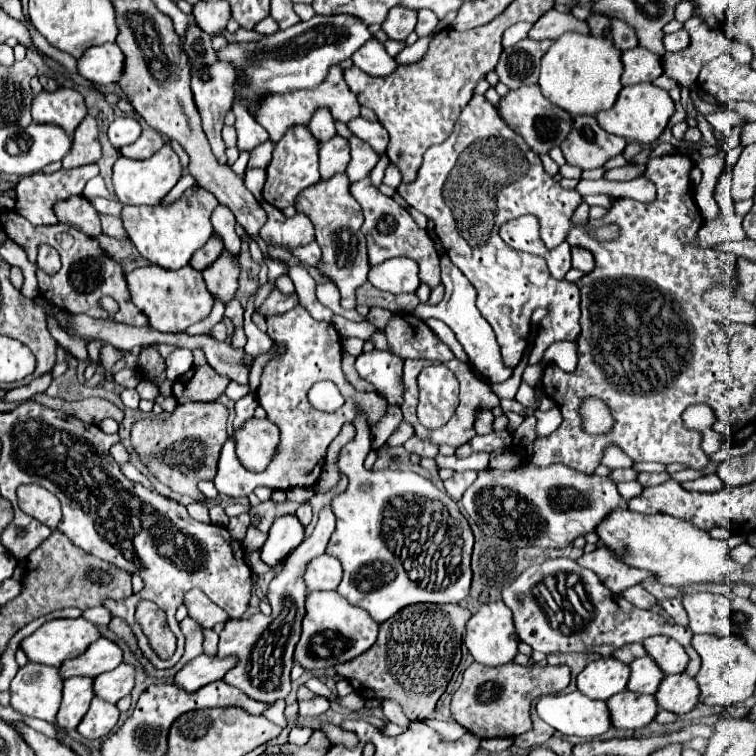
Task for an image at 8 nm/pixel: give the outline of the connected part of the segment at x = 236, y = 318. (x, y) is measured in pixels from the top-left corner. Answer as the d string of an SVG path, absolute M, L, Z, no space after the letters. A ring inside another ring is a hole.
M231 299L231 303L227 303L225 317L229 317L235 325L241 327L241 323L243 323L243 307L241 307L239 299Z

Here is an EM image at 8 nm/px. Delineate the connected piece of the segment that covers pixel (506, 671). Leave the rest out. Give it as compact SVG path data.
M471 663L465 673L461 687L453 693L451 713L457 723L461 723L469 733L487 737L517 737L531 729L529 707L531 701L545 693L559 693L569 685L567 665L545 665L545 667L521 667L517 663L507 663L499 667L485 667L481 663Z

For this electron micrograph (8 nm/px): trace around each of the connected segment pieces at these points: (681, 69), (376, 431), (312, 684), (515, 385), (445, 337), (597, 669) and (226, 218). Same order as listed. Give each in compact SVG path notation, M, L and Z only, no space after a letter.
M693 15L687 23L685 29L691 37L691 45L687 51L681 53L665 53L663 59L663 69L665 73L675 79L679 85L685 87L695 87L695 79L703 67L703 63L709 63L717 55L721 55L721 47L717 45L715 37L717 33L709 29L709 25L699 19L699 15Z
M389 407L387 409L387 415L371 429L371 443L373 443L373 449L379 449L381 445L387 443L389 435L393 433L393 429L403 421L401 417L401 409L399 407Z
M312 677L311 679L309 679L305 683L305 686L309 690L313 691L316 695L323 696L329 700L337 698L337 696L331 692L331 690L325 685L325 683L317 677Z
M526 351L521 359L520 363L515 367L513 371L513 379L507 379L503 383L495 383L491 385L491 391L499 397L499 399L515 399L515 393L519 389L519 383L522 381L522 373L525 367L528 365L528 352Z
M430 318L425 323L450 348L459 361L467 363L467 353L465 353L453 331L445 323L435 318Z
M601 657L589 663L577 675L577 689L591 699L609 699L625 689L629 679L629 665L615 657Z
M219 203L211 215L211 223L215 227L215 231L223 237L225 247L235 253L241 247L241 239L235 235L235 217L231 215L229 207L223 207L223 203Z

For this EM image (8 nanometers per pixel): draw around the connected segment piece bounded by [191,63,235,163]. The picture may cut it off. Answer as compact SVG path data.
M215 63L209 65L211 79L201 81L199 75L191 73L191 91L201 119L205 135L211 143L213 155L219 163L227 163L225 157L225 143L221 139L221 127L227 111L231 111L233 105L233 81L235 81L235 69L229 63Z

